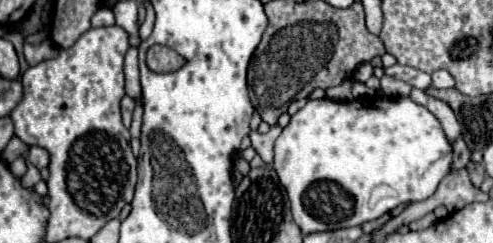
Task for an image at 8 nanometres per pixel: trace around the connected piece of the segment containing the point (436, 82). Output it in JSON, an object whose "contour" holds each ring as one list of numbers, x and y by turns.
{"contour":[[435,71,433,75,431,75,431,87,435,87,435,89,449,89,449,87,455,87,455,81,453,81,453,77,447,73,447,71]]}

